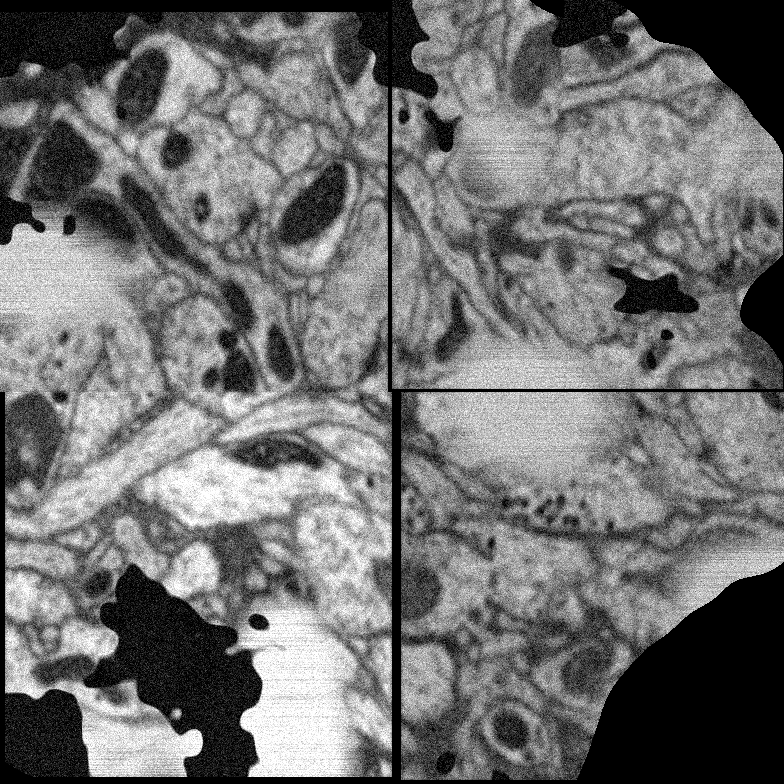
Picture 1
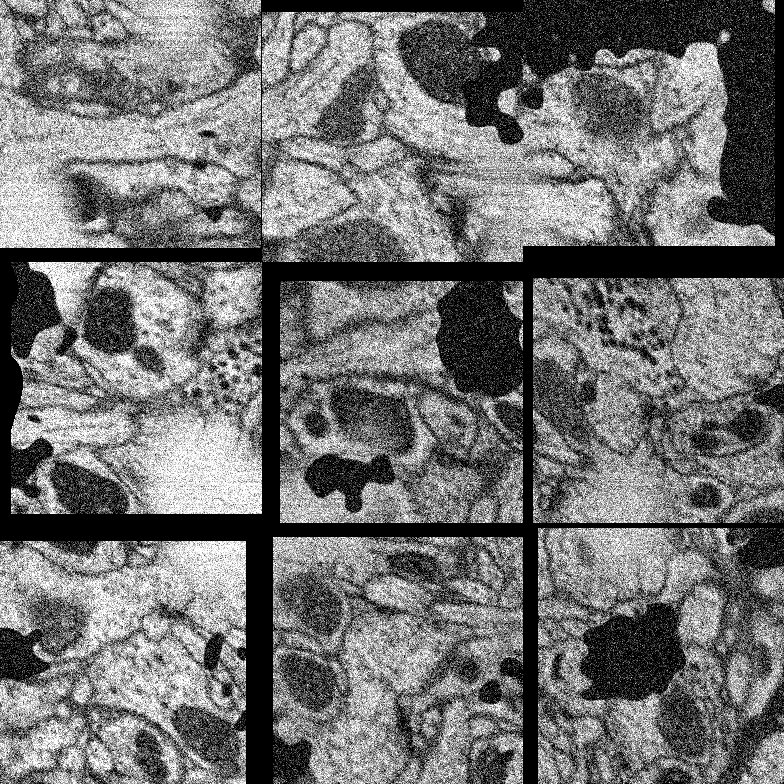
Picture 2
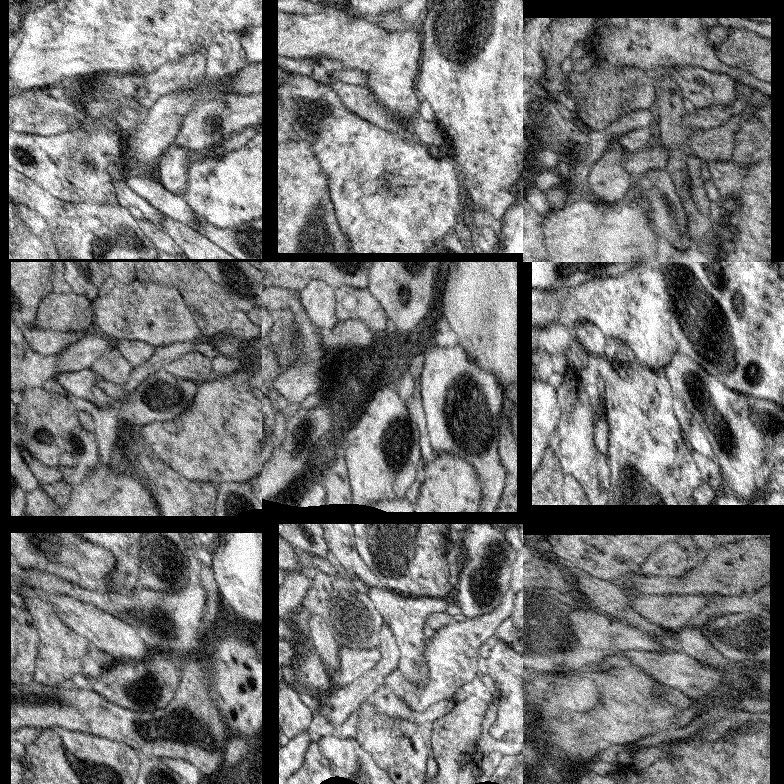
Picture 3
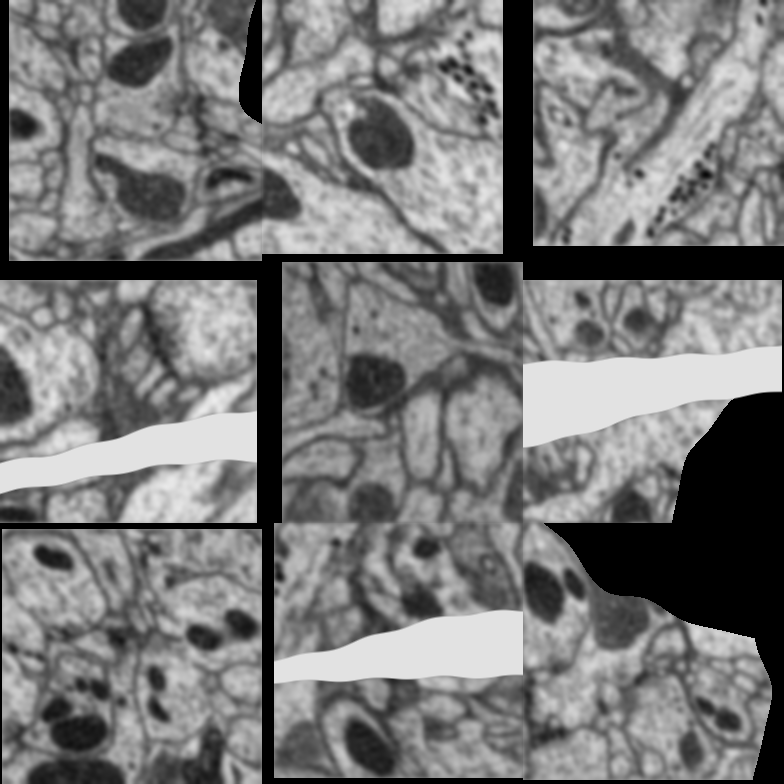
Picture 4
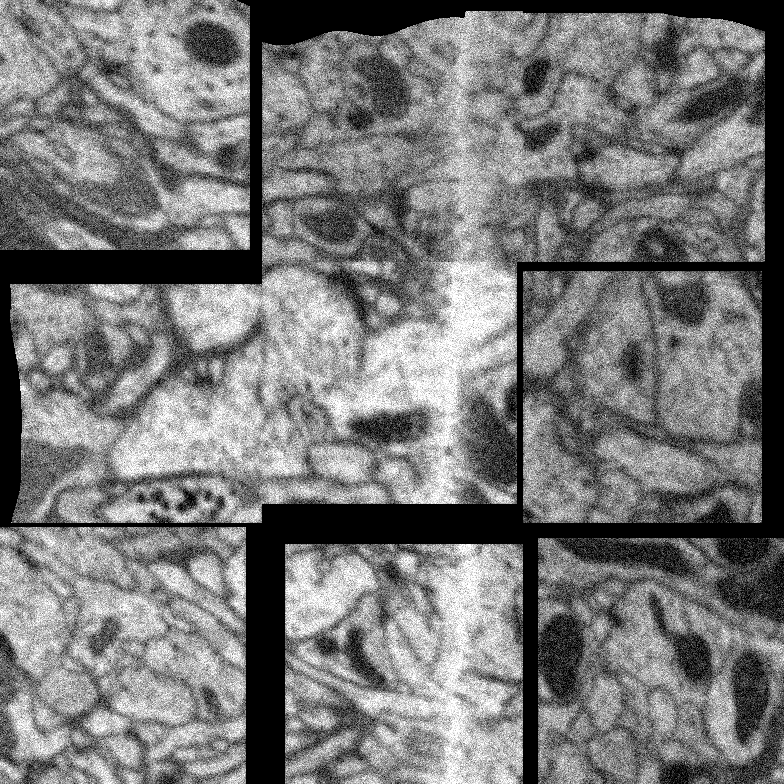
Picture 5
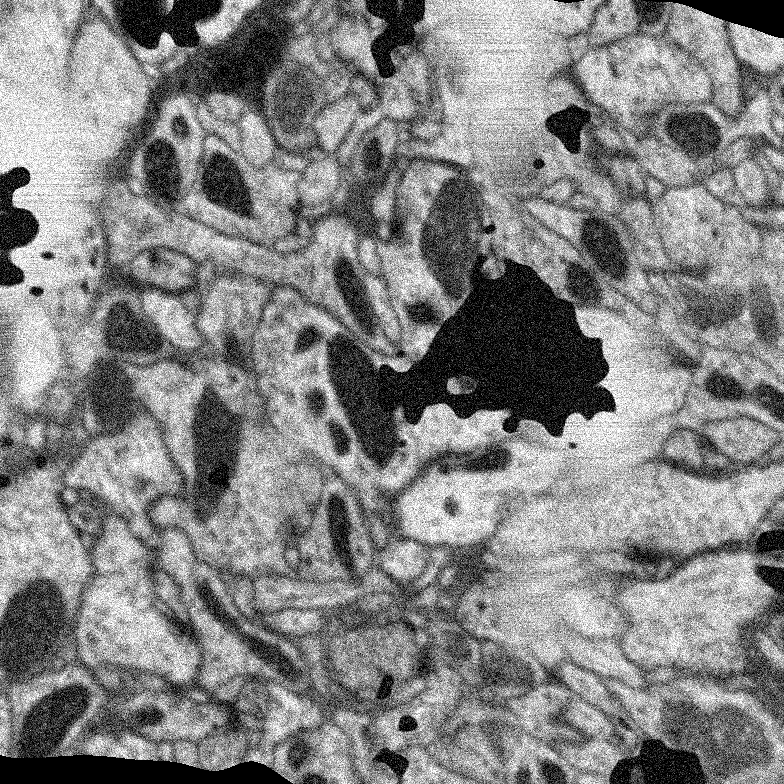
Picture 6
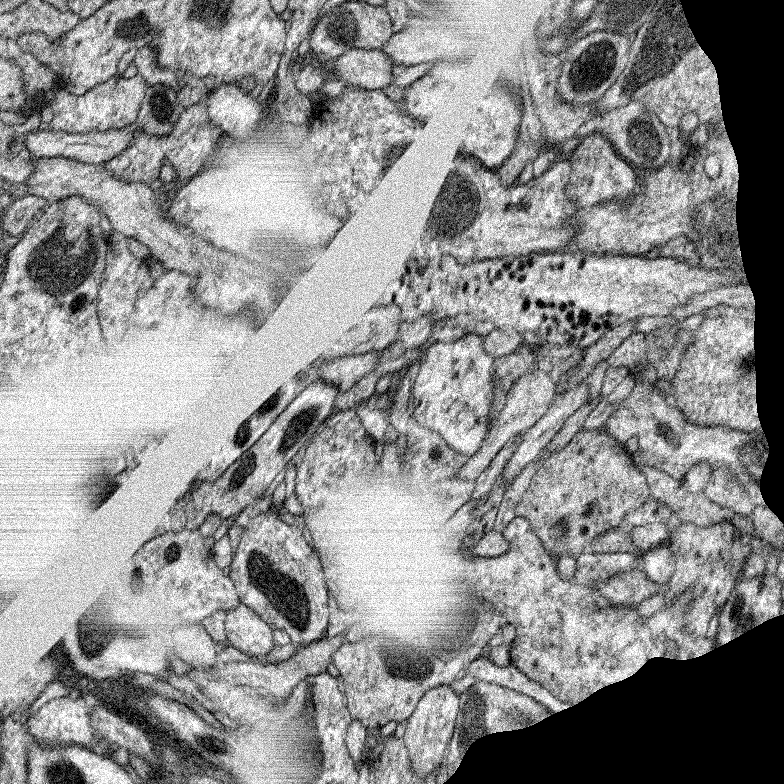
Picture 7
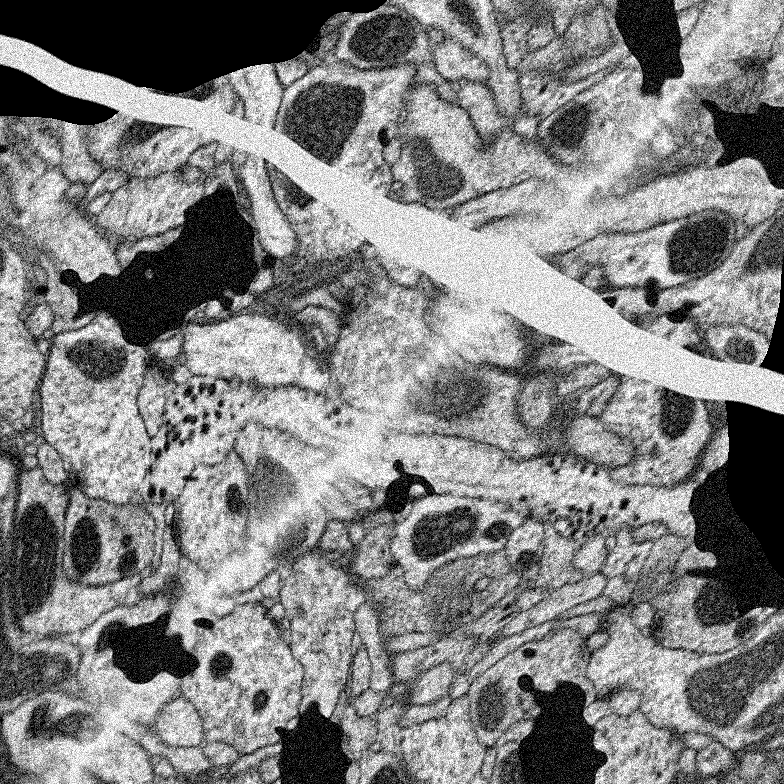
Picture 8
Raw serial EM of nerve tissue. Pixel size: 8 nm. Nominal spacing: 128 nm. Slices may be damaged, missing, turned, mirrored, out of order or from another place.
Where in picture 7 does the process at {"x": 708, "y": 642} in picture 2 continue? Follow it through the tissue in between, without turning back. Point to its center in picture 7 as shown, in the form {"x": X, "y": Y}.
{"x": 193, "y": 645}

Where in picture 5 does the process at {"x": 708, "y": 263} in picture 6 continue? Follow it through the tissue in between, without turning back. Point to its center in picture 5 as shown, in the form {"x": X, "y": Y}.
{"x": 143, "y": 694}

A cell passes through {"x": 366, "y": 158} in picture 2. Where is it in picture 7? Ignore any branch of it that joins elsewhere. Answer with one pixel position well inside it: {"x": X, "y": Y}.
{"x": 368, "y": 70}

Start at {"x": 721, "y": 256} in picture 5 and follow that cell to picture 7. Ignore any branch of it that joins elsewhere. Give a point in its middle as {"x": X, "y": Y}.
{"x": 24, "y": 209}

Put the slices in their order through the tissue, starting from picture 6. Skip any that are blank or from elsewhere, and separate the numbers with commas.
6, 3, 5, 1, 7, 4, 8, 2

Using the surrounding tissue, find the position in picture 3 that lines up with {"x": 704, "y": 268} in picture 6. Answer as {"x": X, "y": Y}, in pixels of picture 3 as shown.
{"x": 131, "y": 267}

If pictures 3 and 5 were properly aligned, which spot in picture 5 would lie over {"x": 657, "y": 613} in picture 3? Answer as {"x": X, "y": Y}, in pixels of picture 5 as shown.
{"x": 231, "y": 164}

